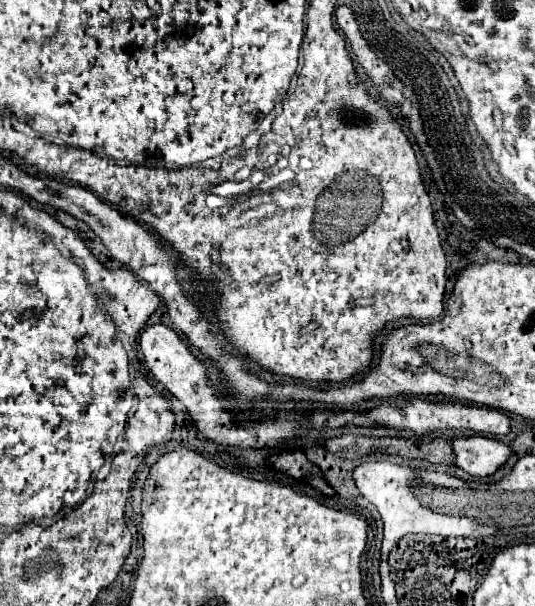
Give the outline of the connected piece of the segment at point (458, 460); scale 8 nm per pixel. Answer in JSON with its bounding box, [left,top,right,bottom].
[450,436,510,476]

